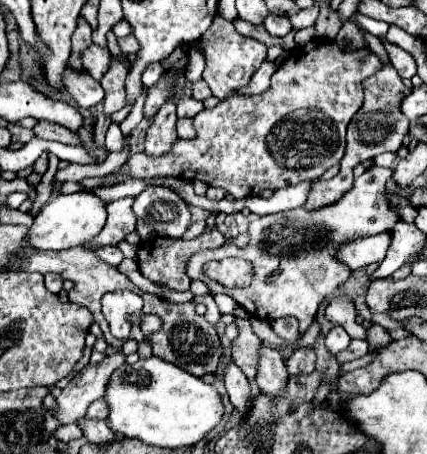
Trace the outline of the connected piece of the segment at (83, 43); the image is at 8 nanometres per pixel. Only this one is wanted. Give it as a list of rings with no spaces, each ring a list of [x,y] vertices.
[[[80,19],[78,27],[76,27],[74,35],[72,35],[72,55],[70,55],[70,61],[68,61],[74,69],[82,69],[82,65],[80,65],[80,53],[84,49],[88,49],[90,45],[92,45],[90,25],[84,19]]]

